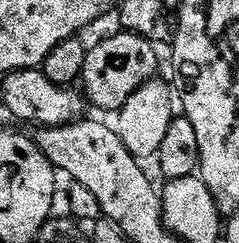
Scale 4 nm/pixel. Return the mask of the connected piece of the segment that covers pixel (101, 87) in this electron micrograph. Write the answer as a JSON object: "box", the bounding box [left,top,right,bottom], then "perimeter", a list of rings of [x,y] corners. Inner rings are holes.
{"box":[81,30,159,113],"perimeter":[[[120,30],[115,36],[106,36],[104,40],[92,43],[87,49],[81,77],[84,88],[82,91],[90,107],[92,104],[103,112],[118,113],[129,97],[141,90],[141,86],[145,86],[145,82],[156,79],[159,56],[155,53],[155,48],[156,45],[144,36],[126,30]]]}

